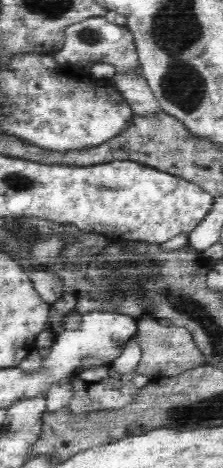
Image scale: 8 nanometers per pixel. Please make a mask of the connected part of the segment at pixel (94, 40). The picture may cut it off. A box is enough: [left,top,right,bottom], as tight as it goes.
[52,16,141,73]

